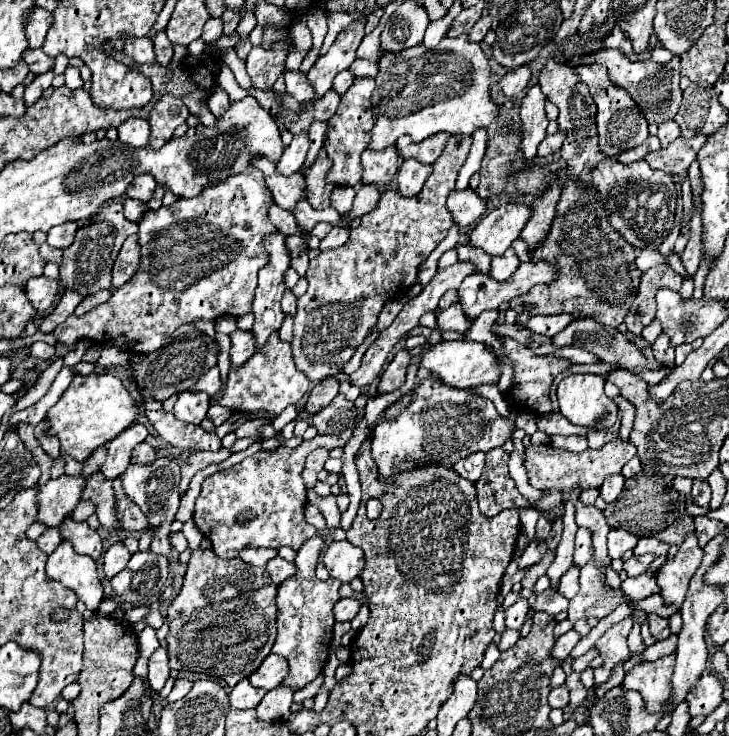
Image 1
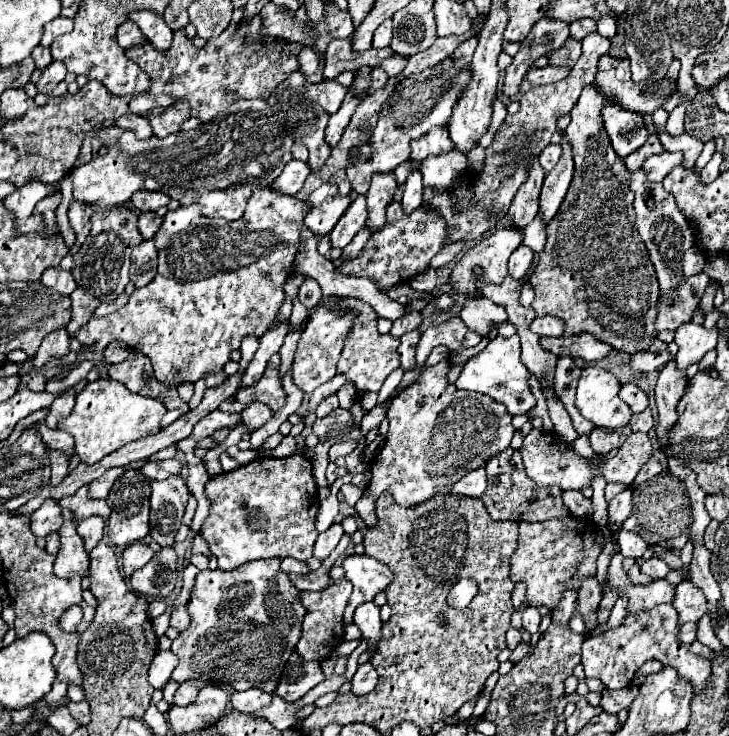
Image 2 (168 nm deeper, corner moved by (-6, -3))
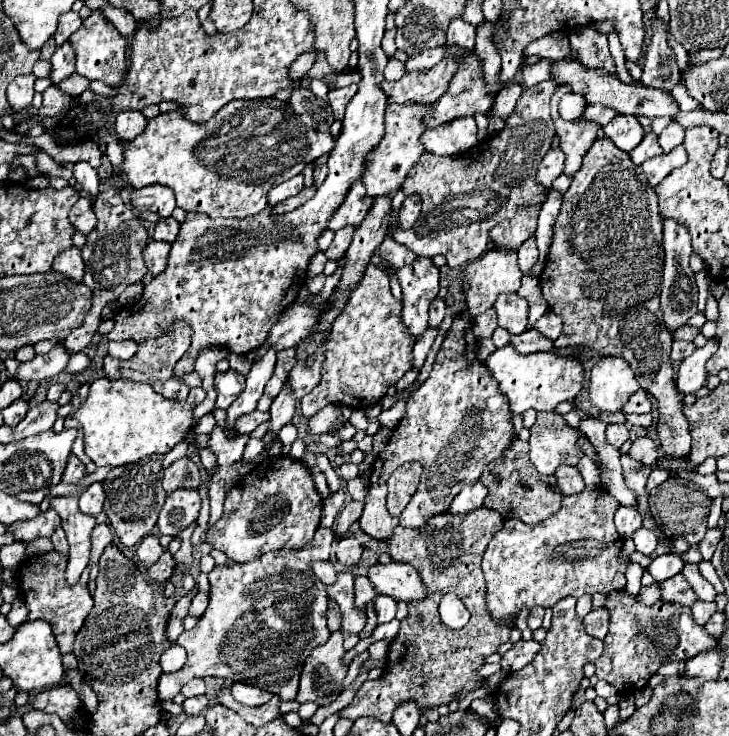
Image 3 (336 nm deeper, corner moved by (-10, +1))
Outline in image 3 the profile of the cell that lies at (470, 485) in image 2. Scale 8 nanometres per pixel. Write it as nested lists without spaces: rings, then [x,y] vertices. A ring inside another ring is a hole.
[[[481,481],[473,483],[473,485],[465,485],[457,497],[453,499],[449,511],[451,513],[469,513],[471,509],[477,509],[483,505],[483,499],[487,495],[487,487],[481,485]]]

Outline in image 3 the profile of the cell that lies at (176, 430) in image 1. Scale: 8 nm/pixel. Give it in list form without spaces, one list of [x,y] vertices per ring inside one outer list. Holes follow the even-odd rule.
[[[177,325],[171,333],[163,335],[163,337],[157,337],[157,339],[147,339],[147,341],[141,341],[137,345],[137,353],[127,359],[127,361],[121,361],[121,359],[113,359],[113,357],[105,357],[105,365],[103,365],[103,371],[105,371],[105,377],[107,379],[129,379],[129,381],[137,381],[137,383],[149,383],[157,393],[161,393],[165,399],[175,399],[175,401],[185,401],[187,395],[189,395],[189,387],[181,381],[175,381],[171,377],[171,369],[175,365],[175,361],[179,361],[179,357],[187,351],[189,347],[189,329],[187,325]]]

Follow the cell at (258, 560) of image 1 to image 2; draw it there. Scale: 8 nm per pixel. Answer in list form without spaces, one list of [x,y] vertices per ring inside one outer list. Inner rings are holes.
[[[291,557],[283,559],[281,565],[283,565],[283,571],[285,571],[285,573],[299,573],[299,575],[303,575],[303,573],[311,573],[311,569],[307,567],[307,563],[303,563],[303,561],[295,561],[295,559],[291,559]]]

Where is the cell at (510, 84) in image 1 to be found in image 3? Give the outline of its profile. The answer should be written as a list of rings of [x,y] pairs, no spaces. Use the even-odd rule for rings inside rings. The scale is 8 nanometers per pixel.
[[[577,59],[553,63],[551,65],[551,77],[557,85],[567,85],[567,87],[571,87],[573,93],[585,95],[587,103],[601,103],[601,105],[617,109],[619,113],[625,113],[625,115],[663,117],[663,115],[677,115],[679,113],[679,107],[671,95],[667,95],[659,89],[649,89],[645,85],[625,85],[615,75],[609,75],[605,69],[591,69]]]

